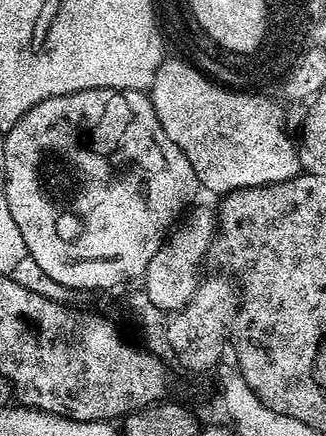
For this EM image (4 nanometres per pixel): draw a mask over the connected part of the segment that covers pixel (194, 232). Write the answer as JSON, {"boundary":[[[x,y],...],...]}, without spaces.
{"boundary":[[[212,208],[197,209],[191,213],[166,236],[161,242],[159,251],[151,255],[151,263],[147,263],[145,268],[143,284],[145,293],[149,296],[146,298],[148,304],[155,306],[156,309],[166,311],[182,309],[195,295],[197,286],[202,280],[201,264],[207,261],[209,246],[217,235],[217,215]]]}

